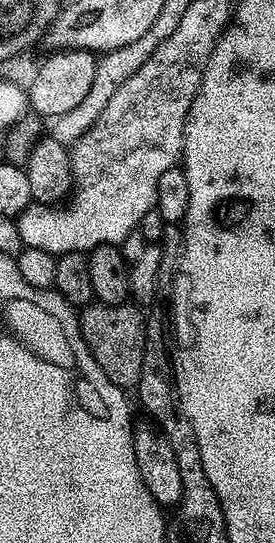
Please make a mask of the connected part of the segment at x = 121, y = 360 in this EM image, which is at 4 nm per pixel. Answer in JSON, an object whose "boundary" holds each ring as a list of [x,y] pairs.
{"boundary":[[[91,303],[81,310],[80,320],[84,343],[92,351],[96,363],[108,375],[113,385],[130,391],[140,379],[140,367],[144,367],[144,343],[146,342],[147,318],[142,318],[143,310],[137,304],[104,305]]]}

